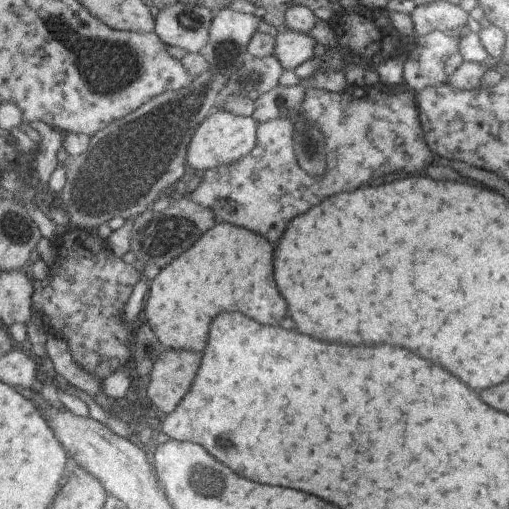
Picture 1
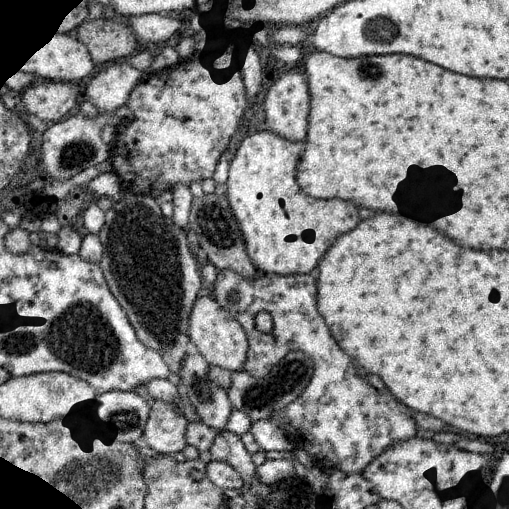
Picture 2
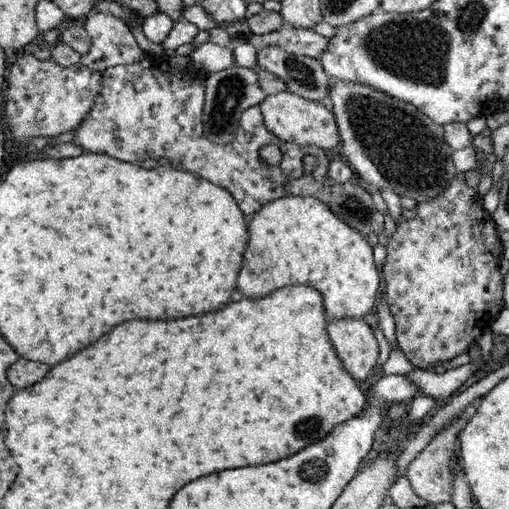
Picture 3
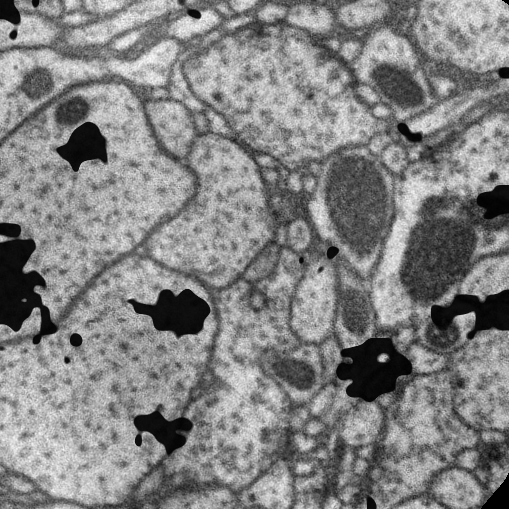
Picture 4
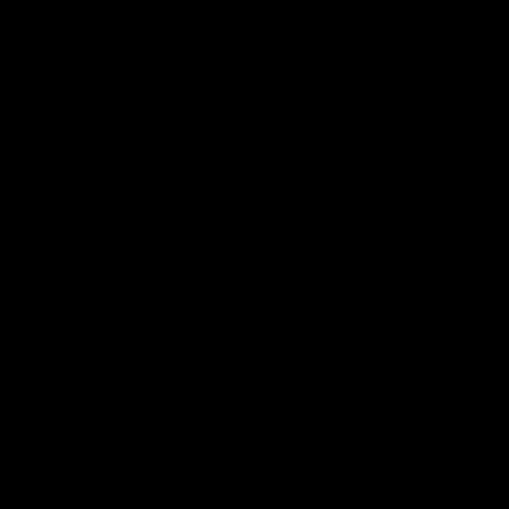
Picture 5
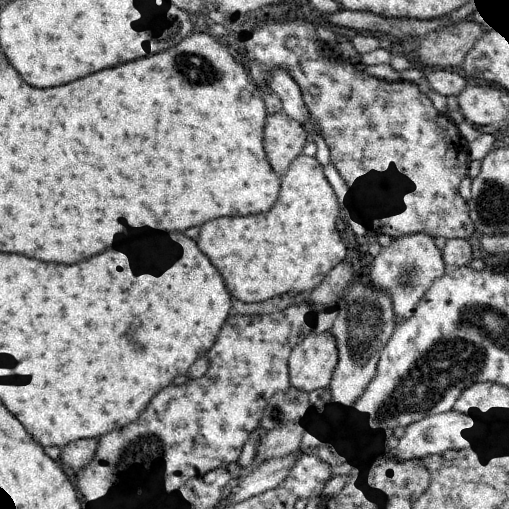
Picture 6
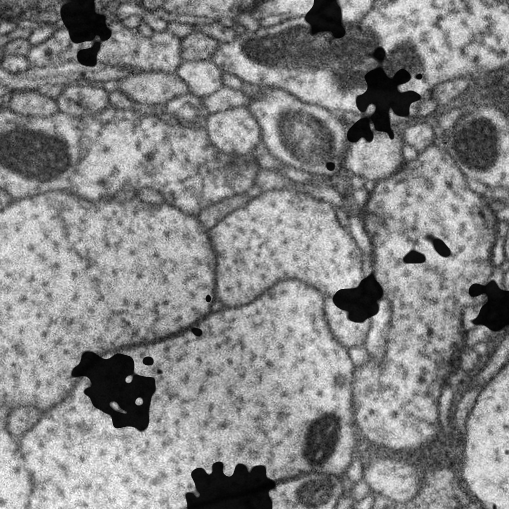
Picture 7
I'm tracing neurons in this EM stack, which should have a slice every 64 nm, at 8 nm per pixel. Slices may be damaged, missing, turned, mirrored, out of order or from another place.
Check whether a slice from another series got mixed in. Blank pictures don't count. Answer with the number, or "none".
none

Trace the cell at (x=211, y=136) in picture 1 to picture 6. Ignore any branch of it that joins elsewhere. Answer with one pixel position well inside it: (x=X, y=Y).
(x=311, y=364)

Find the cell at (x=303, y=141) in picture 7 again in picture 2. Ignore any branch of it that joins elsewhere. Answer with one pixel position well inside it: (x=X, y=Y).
(x=211, y=401)

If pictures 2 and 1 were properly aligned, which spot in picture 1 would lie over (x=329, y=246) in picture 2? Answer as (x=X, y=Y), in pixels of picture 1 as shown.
(x=276, y=272)

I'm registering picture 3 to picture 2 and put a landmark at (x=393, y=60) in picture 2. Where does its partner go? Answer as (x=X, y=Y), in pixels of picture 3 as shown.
(x=290, y=447)

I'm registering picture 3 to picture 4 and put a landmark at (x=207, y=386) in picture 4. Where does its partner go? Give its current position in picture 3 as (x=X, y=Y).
(x=161, y=159)

